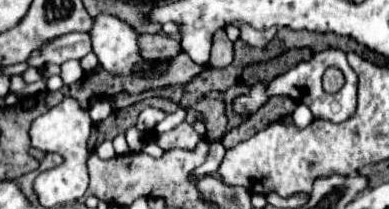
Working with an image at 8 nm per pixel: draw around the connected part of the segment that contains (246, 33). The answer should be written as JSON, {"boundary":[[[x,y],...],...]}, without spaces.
{"boundary":[[[246,23],[240,25],[240,31],[242,31],[240,39],[244,43],[248,43],[250,47],[260,47],[260,49],[264,49],[276,35],[276,27],[270,27],[268,31],[256,31],[254,27],[248,27]]]}

